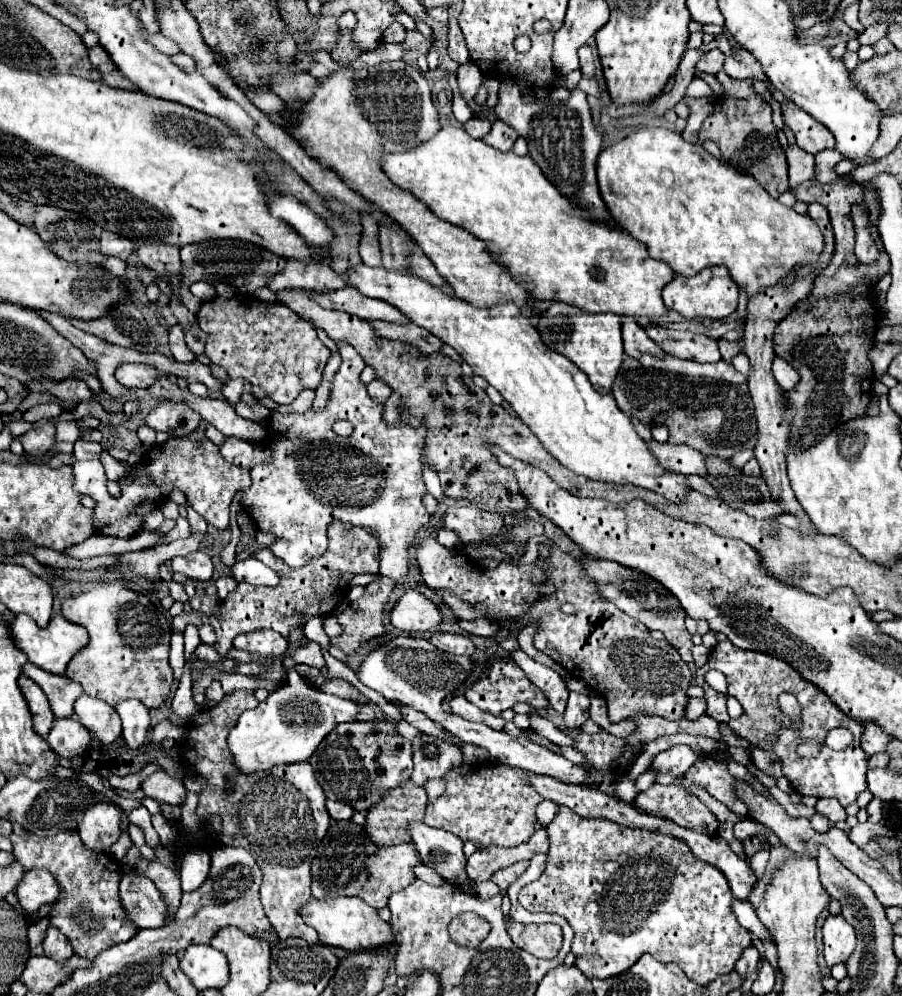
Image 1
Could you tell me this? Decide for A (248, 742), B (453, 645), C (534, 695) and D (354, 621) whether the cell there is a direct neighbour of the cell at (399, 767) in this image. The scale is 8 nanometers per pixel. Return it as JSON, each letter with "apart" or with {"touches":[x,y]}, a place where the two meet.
{"A":{"touches":[329,733]},"B":"apart","C":"apart","D":"apart"}

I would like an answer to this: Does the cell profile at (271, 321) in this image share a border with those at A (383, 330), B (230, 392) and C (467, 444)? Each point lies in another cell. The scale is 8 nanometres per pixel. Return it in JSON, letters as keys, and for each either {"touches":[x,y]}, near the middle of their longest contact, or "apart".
{"A":"apart","B":{"touches":[241,377]},"C":{"touches":[297,313]}}

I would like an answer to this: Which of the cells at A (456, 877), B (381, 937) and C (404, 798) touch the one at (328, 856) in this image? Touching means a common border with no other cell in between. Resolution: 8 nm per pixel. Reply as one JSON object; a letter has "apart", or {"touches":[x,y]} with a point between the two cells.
{"A":{"touches":[417,850]},"B":{"touches":[347,896]},"C":{"touches":[379,843]}}

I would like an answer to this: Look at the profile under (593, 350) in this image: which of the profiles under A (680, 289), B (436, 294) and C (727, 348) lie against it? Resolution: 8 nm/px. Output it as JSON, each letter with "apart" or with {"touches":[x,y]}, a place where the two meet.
{"A":"apart","B":{"touches":[568,359]},"C":"apart"}

